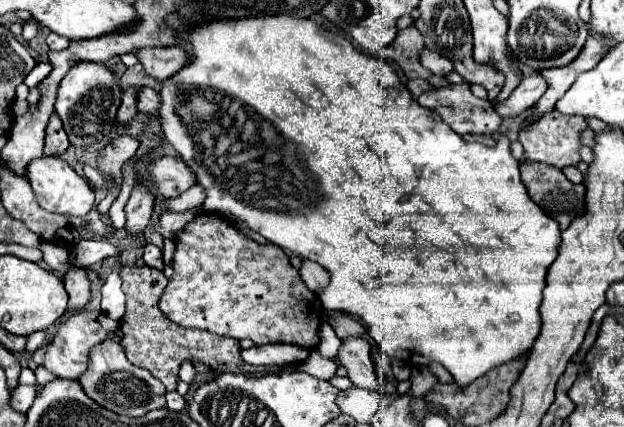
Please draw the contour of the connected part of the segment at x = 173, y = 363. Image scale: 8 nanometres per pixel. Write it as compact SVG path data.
M123 266L121 280L123 280L123 292L127 296L127 310L119 322L119 328L123 332L121 346L125 348L127 360L131 364L149 370L155 378L159 378L165 384L167 390L177 388L177 374L185 360L207 364L217 374L219 372L243 374L245 362L239 354L241 352L239 340L223 338L205 330L181 328L161 312L159 296L167 286L167 278L163 276L163 272L151 266Z

